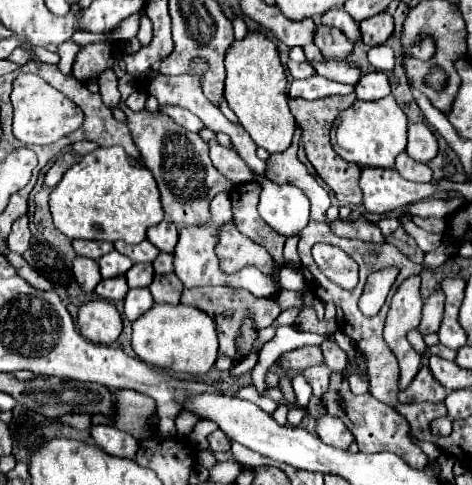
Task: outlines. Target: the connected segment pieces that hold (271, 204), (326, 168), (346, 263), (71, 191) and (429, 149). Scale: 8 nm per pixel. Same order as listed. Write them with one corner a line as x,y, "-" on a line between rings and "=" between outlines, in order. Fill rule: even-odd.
254,173
254,181
262,187
258,213
278,233
294,235
310,221
310,201
302,189
284,183
278,185
268,177
=
348,95
348,97
326,97
326,99
316,99
316,101
306,101
306,99
288,99
290,101
290,111
292,115
298,119
300,127
302,127
302,145
306,149
306,157
308,161
314,165
316,173
324,179
324,183
336,193
336,199
342,205
348,207
358,207
362,203
362,191
358,187
358,179
360,179
360,167
344,161
330,143
330,129
334,125
334,119
352,105
352,99
356,99
356,95
=
317,243
312,248
312,257
328,279
336,279
336,283
344,289
356,287
359,280
358,264
342,249
326,243
=
98,147
96,151
80,157
52,189
50,211
56,229
68,239
140,243
146,239
148,231
148,241
164,253
174,253
178,243
176,225
164,219
160,193
152,171
126,155
120,147
=
424,123
408,125
408,147
406,153
420,163
428,163
438,155
438,141
432,129

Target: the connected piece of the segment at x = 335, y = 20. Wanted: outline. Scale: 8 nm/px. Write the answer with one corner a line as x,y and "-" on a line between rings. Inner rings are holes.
332,7
328,13
320,17
320,23
326,27
340,29
352,43
360,41
360,29
358,23
352,21
352,17
342,9
342,7

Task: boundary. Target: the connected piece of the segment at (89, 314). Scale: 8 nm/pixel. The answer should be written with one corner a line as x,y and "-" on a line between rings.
94,299
80,307
78,327
88,341
108,345
114,343
122,333
122,317
112,303

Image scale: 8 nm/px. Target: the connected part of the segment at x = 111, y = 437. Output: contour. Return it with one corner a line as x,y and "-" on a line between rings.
96,425
90,429
90,434
94,437
96,445
110,455
134,459
136,451
138,451
138,441
130,433
120,431
112,425

